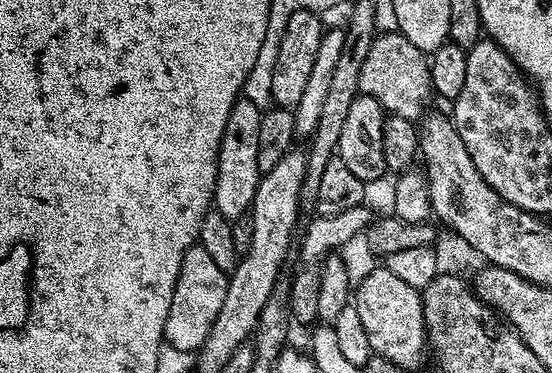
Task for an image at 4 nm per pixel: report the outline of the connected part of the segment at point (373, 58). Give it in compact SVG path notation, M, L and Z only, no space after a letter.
M400 31L381 32L370 46L370 52L362 64L358 76L359 91L377 100L385 113L413 122L419 121L425 115L424 107L428 99L434 96L429 63L426 53L408 42Z

